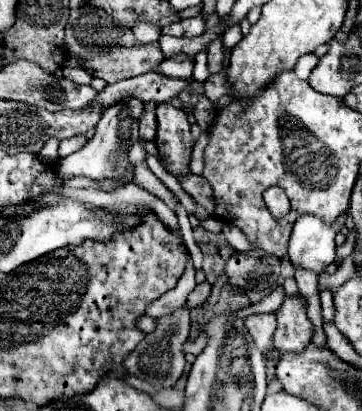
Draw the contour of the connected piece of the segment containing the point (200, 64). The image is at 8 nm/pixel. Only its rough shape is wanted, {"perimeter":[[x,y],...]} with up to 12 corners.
{"perimeter":[[207,52],[195,56],[193,80],[203,84],[209,78]]}

